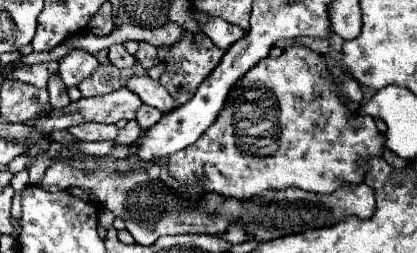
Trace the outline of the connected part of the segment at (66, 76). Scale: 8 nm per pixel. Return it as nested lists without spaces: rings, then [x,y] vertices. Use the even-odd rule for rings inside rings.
[[[73,50],[59,62],[59,76],[67,88],[79,86],[87,76],[95,72],[97,66],[99,62],[93,54],[83,50]]]

